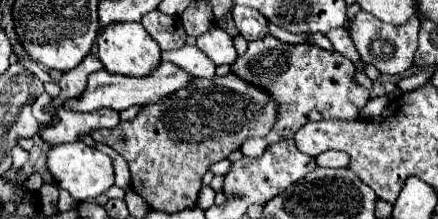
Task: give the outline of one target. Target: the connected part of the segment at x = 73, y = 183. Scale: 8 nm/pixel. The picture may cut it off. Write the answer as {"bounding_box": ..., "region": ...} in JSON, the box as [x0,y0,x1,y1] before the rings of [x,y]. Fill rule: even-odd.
{"bounding_box":[45,141,115,203],"region":[[[81,141],[51,147],[47,153],[45,167],[49,169],[55,185],[65,189],[77,203],[87,201],[87,199],[95,199],[97,195],[103,195],[113,185],[113,177],[115,177],[111,157],[93,149],[93,147],[87,147]]]}

